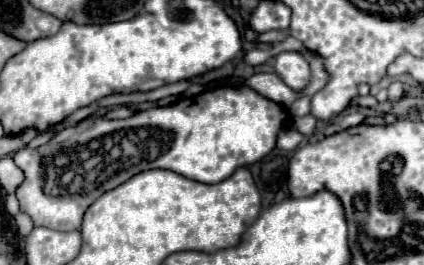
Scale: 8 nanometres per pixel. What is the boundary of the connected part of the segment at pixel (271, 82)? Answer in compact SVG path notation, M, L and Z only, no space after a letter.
M255 73L243 85L255 89L259 95L283 105L285 109L289 109L289 105L301 95L301 93L295 93L293 89L289 89L277 73Z

